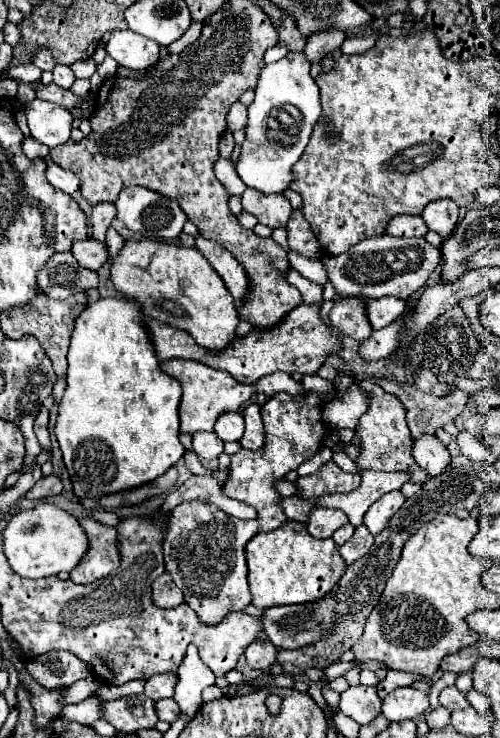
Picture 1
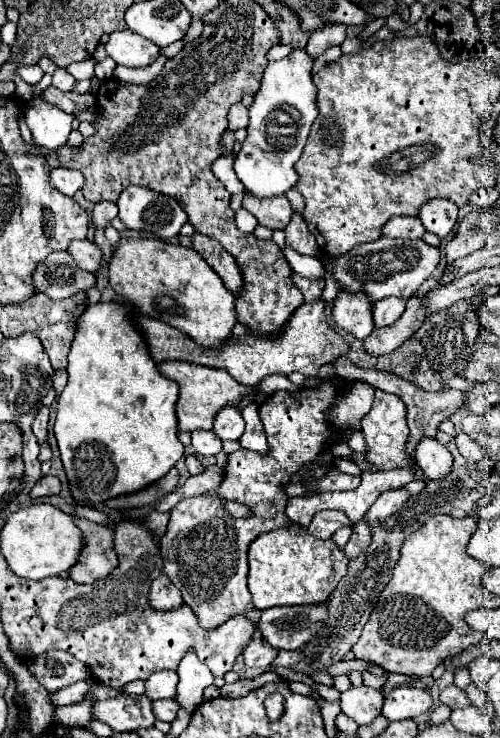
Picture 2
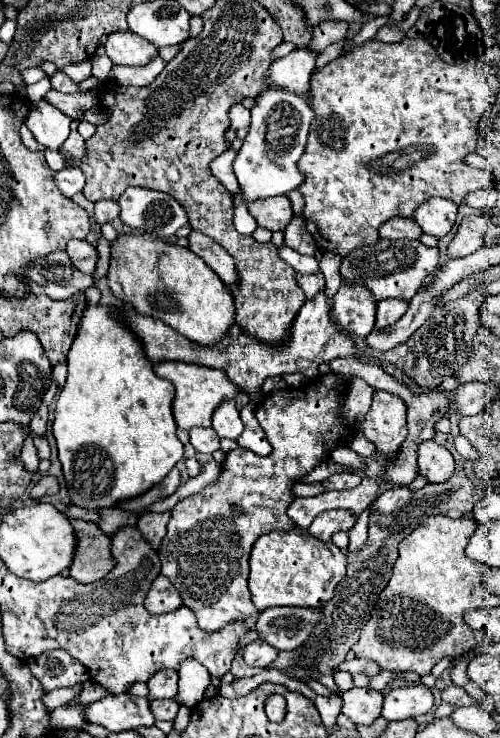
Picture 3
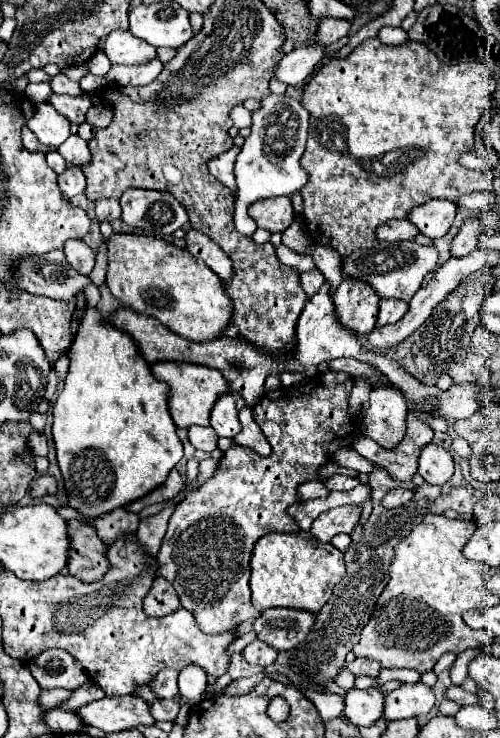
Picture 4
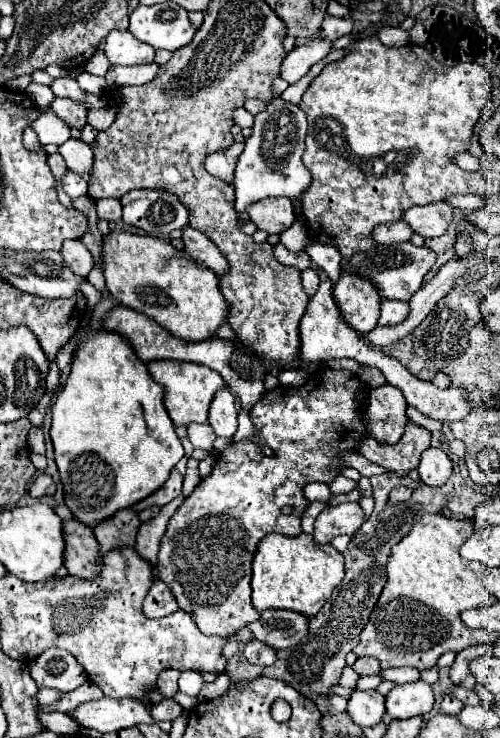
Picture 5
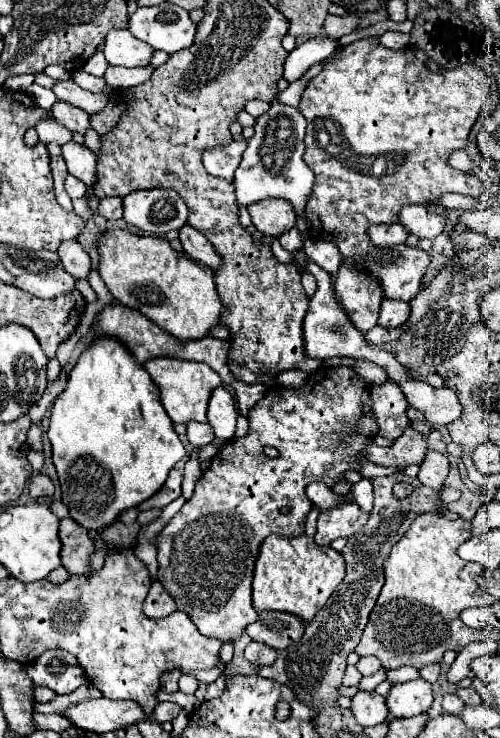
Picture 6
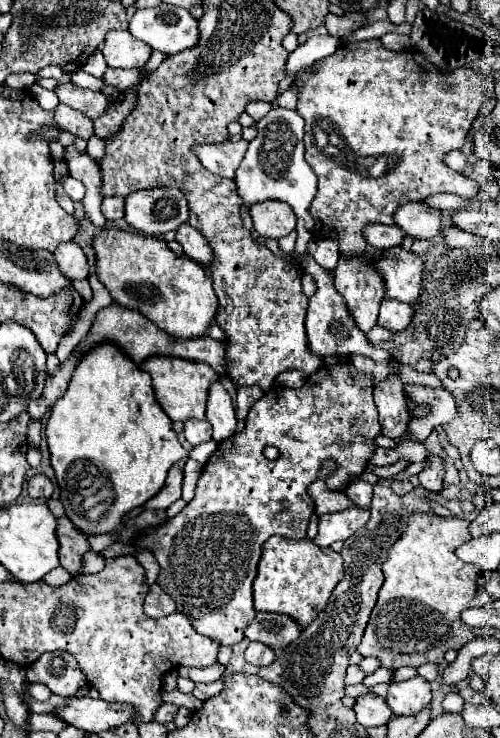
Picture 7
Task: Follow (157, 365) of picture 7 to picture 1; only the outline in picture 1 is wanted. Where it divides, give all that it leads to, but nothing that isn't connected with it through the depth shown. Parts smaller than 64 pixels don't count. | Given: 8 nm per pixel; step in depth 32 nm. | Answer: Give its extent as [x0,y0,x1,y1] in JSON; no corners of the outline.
[162,360,254,432]

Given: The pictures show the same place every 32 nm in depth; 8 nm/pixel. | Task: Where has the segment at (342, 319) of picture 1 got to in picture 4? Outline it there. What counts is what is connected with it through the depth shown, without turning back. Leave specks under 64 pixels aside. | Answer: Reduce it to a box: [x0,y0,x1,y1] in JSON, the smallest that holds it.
[332,278,378,336]

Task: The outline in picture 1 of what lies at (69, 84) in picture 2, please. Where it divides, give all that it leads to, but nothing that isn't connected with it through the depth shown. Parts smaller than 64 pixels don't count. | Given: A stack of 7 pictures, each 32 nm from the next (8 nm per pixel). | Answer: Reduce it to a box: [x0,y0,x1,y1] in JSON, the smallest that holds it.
[52,64,76,88]

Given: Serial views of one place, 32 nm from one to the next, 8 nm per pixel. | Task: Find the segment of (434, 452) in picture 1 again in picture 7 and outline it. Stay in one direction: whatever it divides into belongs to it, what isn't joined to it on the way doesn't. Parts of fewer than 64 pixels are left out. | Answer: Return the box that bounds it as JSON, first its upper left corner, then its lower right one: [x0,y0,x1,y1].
[418,454,446,492]

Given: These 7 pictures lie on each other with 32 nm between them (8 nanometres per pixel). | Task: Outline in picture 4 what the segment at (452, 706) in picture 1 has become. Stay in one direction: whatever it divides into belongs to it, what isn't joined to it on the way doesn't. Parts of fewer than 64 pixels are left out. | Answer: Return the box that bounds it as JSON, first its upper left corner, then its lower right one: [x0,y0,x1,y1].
[444,686,478,706]

